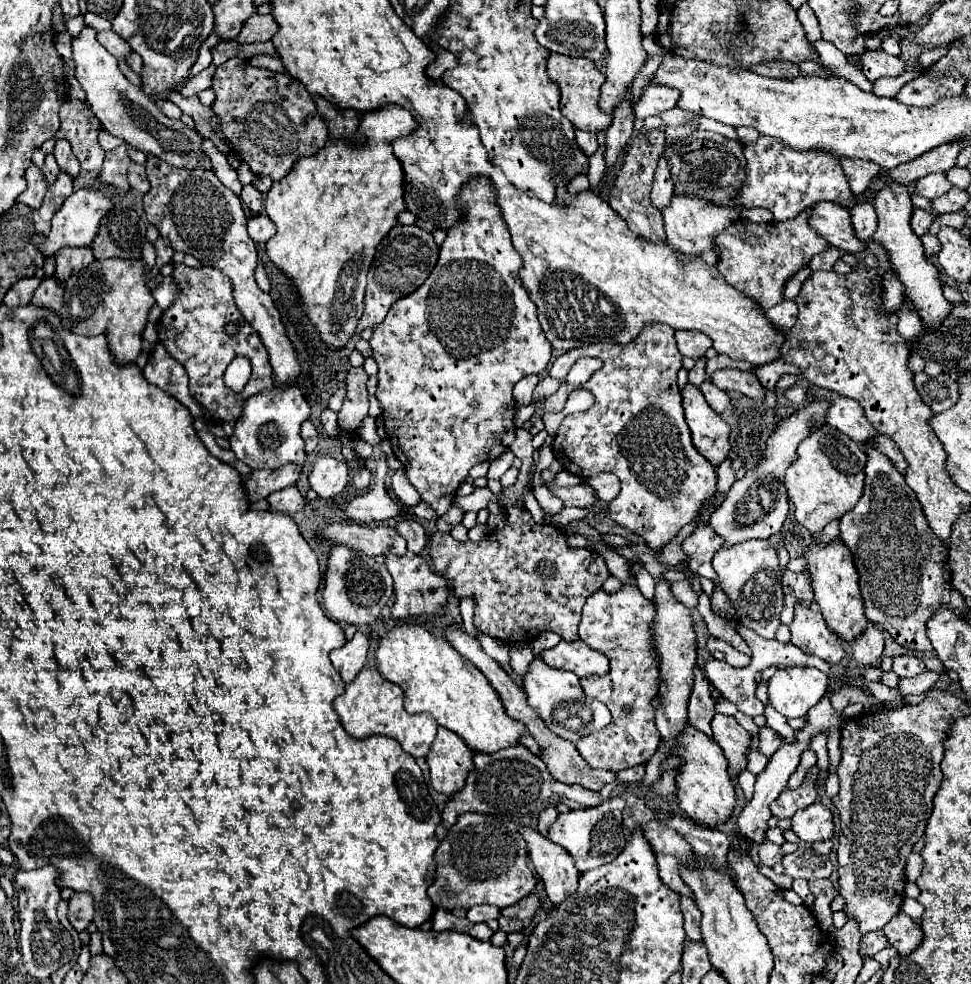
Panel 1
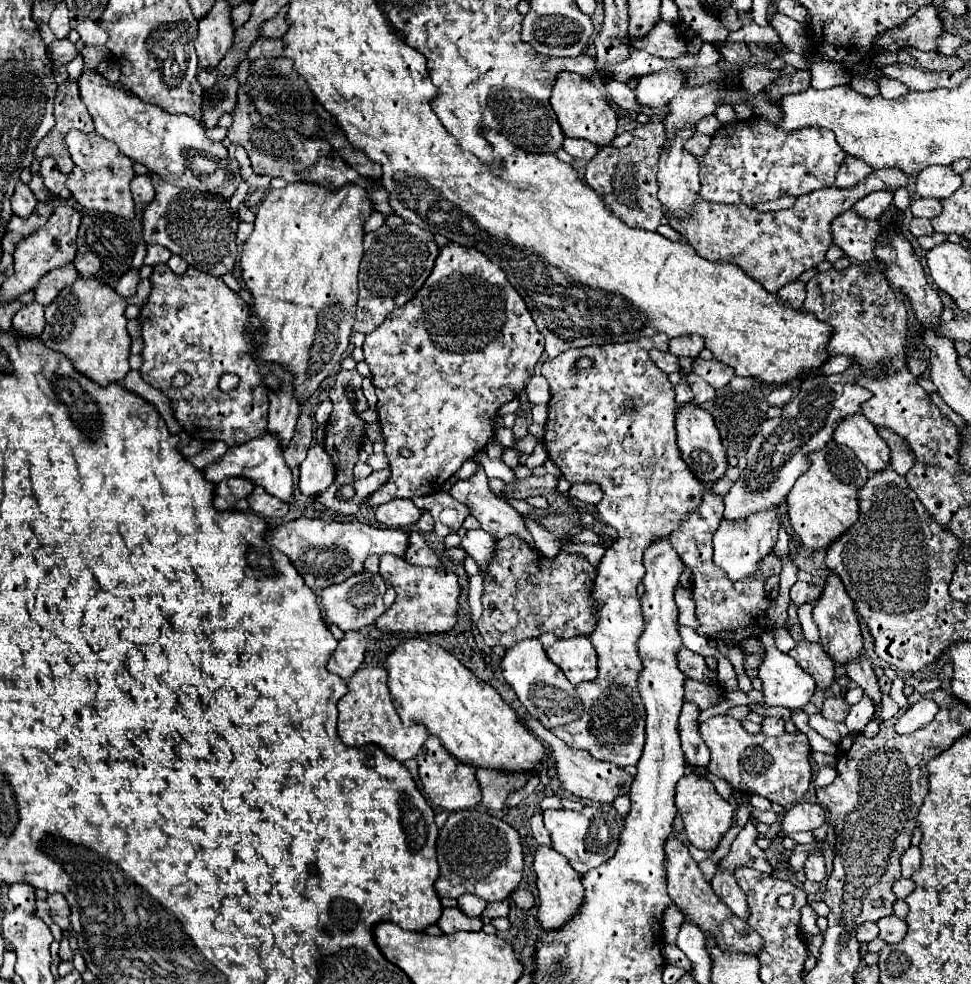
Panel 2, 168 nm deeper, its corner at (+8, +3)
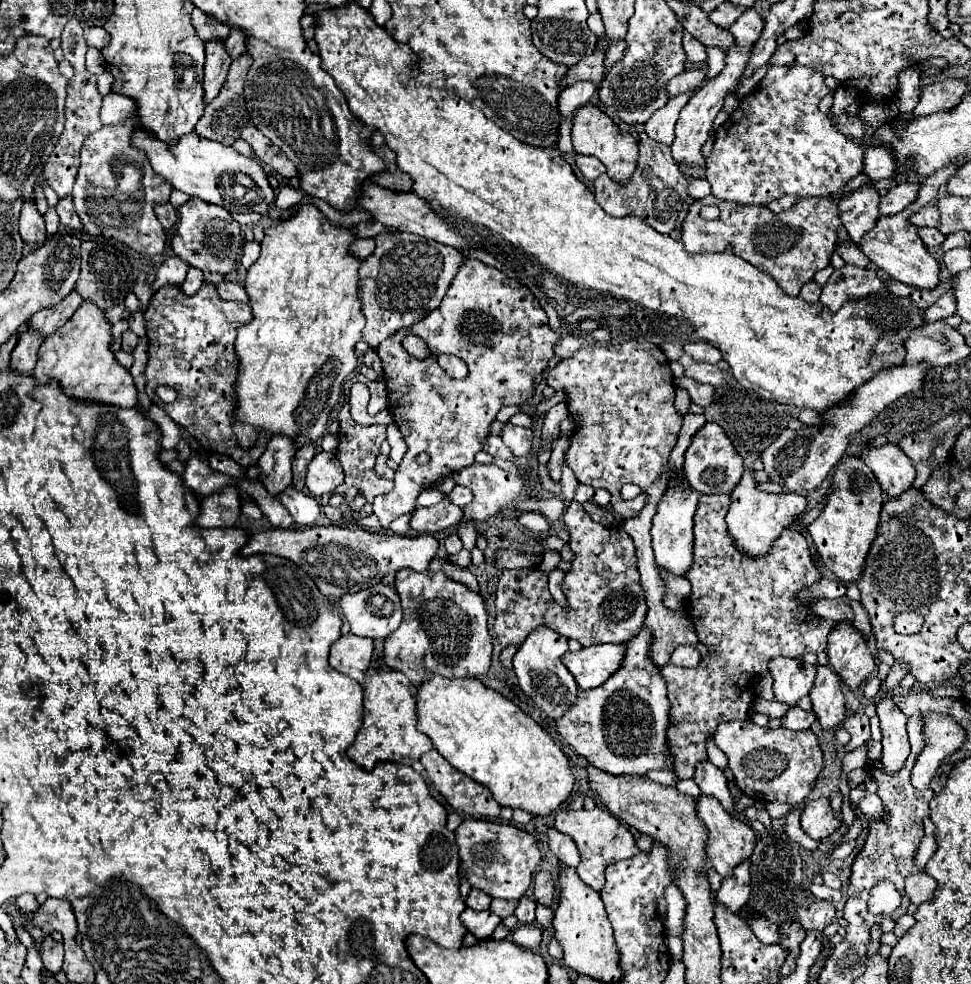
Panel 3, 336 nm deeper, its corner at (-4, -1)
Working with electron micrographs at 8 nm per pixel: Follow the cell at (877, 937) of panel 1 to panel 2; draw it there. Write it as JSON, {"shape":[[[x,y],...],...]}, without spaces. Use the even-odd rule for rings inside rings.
{"shape":[[[874,922],[862,924],[860,930],[858,930],[858,942],[860,942],[860,944],[868,944],[868,942],[872,942],[876,936],[878,936],[878,926],[876,926]]]}

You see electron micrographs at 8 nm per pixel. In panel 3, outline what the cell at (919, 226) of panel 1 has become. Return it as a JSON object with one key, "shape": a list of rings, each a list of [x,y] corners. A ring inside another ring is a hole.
{"shape":[[[918,228],[918,236],[922,238],[924,246],[926,248],[936,248],[936,246],[942,246],[944,242],[944,234],[940,234],[938,228]]]}

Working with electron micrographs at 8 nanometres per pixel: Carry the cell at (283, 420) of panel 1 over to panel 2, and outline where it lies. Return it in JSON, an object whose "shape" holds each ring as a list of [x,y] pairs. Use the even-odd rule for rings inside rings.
{"shape":[[[264,430],[264,434],[260,438],[252,438],[252,442],[244,442],[244,446],[236,446],[236,450],[228,448],[228,452],[222,456],[220,464],[210,464],[204,470],[206,480],[218,484],[224,478],[230,476],[242,476],[252,480],[256,486],[262,486],[266,492],[270,492],[272,496],[290,502],[292,500],[292,472],[286,466],[284,454],[282,454],[282,446],[280,446],[280,436],[272,434],[268,430]]]}

